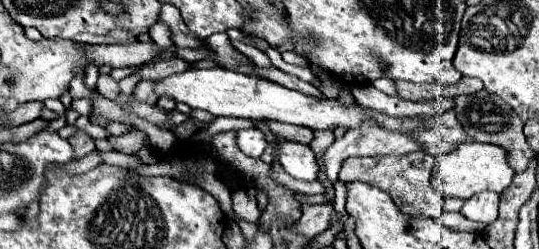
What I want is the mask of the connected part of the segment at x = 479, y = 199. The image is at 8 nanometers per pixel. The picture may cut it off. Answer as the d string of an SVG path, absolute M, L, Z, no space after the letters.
M481 192L475 194L473 198L465 200L461 214L467 220L475 220L481 224L491 224L497 218L497 208L499 208L499 194L495 192Z

